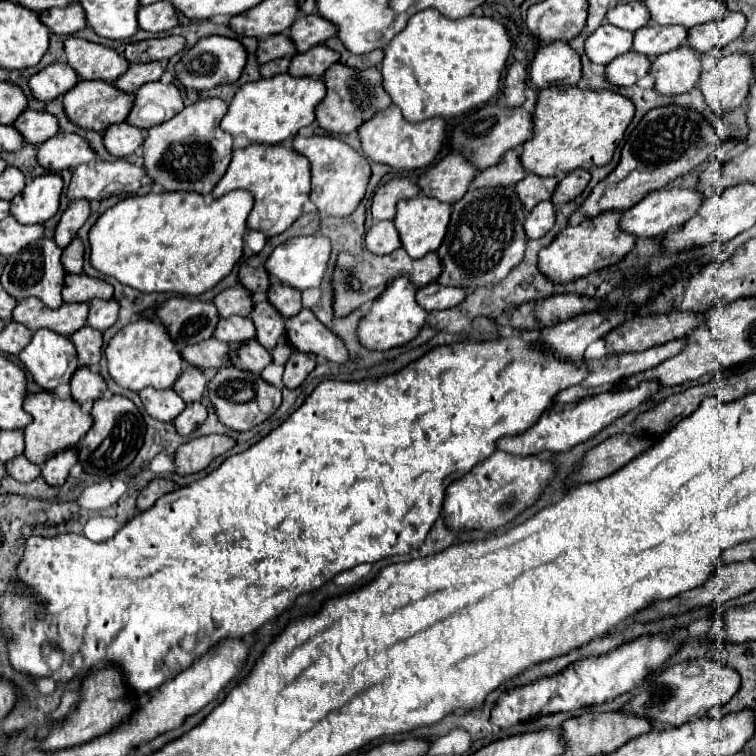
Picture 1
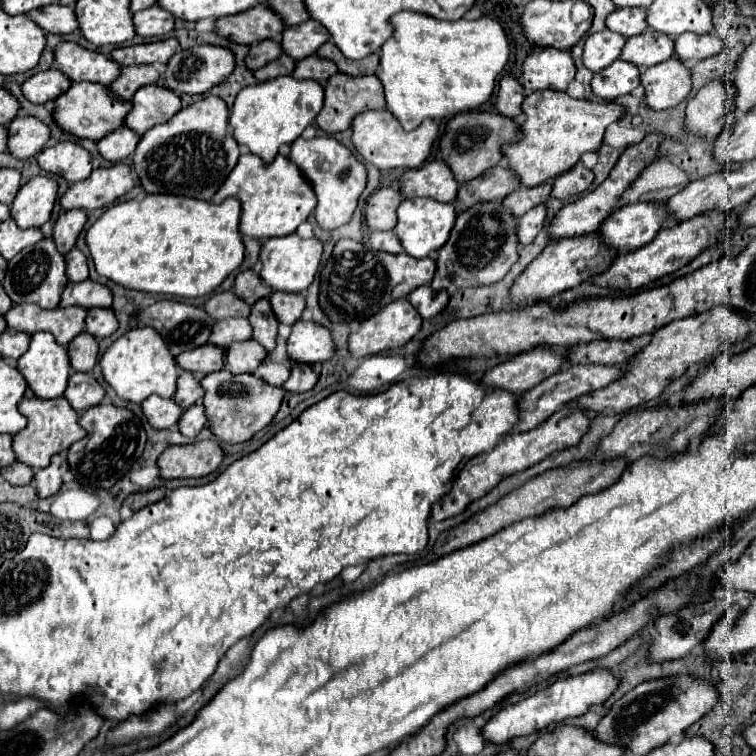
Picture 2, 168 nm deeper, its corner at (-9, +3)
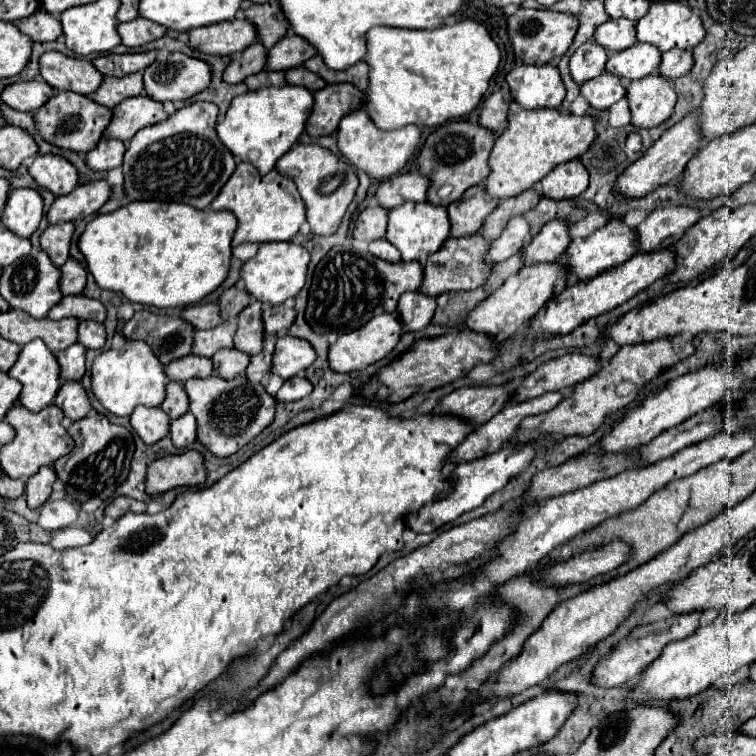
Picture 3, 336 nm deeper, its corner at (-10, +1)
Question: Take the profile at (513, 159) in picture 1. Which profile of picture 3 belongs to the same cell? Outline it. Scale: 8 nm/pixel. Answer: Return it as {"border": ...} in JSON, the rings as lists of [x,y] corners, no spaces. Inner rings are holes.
{"border":[[[484,184],[474,186],[462,194],[460,200],[448,206],[448,216],[452,222],[452,236],[460,238],[478,232],[484,218],[498,206],[500,200],[488,196]]]}

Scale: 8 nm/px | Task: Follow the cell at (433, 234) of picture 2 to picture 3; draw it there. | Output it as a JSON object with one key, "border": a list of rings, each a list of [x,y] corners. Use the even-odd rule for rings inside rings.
{"border":[[[406,202],[390,210],[386,238],[400,250],[402,260],[406,262],[410,260],[424,262],[430,254],[434,254],[446,242],[448,236],[450,236],[450,220],[448,220],[448,212],[444,206],[434,206],[428,202],[422,202],[422,204]]]}

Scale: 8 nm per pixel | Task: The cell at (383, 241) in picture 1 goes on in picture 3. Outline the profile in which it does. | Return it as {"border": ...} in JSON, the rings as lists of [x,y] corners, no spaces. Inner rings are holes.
{"border":[[[380,238],[380,240],[370,242],[368,250],[370,250],[374,256],[382,258],[382,260],[390,260],[390,262],[402,260],[402,258],[400,258],[400,252],[398,252],[398,250],[394,248],[394,244],[390,244],[386,238]]]}

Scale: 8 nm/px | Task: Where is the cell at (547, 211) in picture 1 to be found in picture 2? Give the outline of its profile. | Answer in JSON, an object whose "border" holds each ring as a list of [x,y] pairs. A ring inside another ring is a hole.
{"border":[[[535,206],[533,210],[525,212],[519,218],[519,226],[517,226],[517,238],[519,244],[529,244],[533,242],[533,238],[537,236],[537,232],[543,228],[545,224],[545,206]]]}

